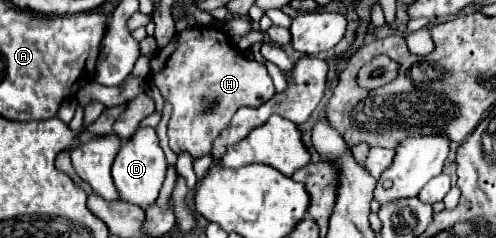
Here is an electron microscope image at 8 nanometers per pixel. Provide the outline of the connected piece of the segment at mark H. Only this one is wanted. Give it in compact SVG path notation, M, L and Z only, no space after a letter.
M195 26L193 30L185 30L181 34L175 34L169 46L161 48L155 58L151 60L151 80L159 88L159 92L165 96L165 100L171 102L173 114L169 120L169 146L173 152L189 152L193 158L201 154L209 154L209 146L213 138L229 124L229 118L237 112L241 106L261 106L275 94L273 80L267 72L267 68L255 60L249 60L243 52L239 52L225 30L221 28L207 28L207 26Z

